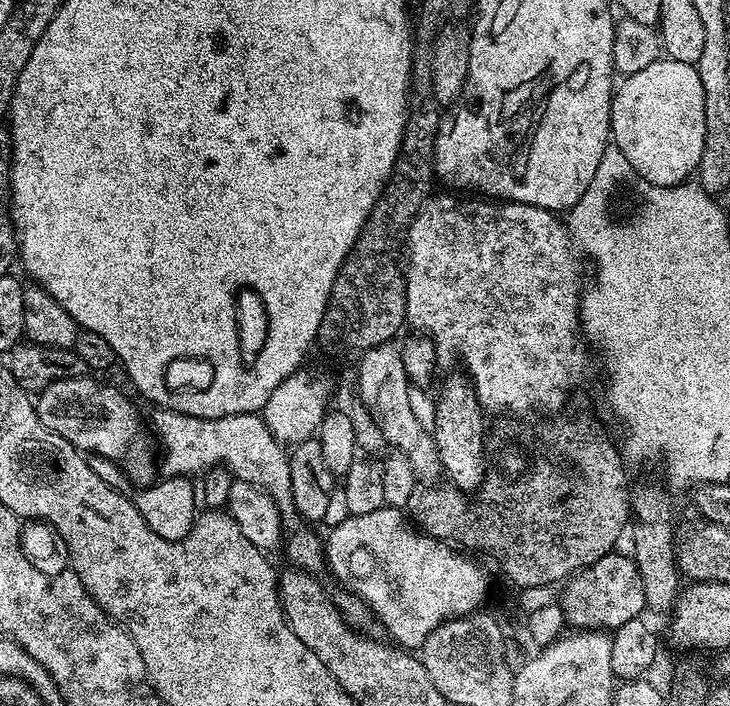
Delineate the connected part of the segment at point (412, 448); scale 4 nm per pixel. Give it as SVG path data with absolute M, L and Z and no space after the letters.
M389 342L366 350L359 358L360 369L356 372L356 384L360 387L360 400L364 403L361 405L372 413L372 420L380 429L381 437L387 443L389 440L396 447L393 449L410 462L412 476L416 478L421 476L424 479L421 481L432 482L442 472L438 446L434 442L431 431L426 427L425 421L423 424L412 409L414 392L410 387L400 351L401 349L395 343Z

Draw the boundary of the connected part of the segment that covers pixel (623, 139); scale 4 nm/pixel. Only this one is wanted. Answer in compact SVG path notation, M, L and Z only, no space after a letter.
M661 58L638 73L625 77L617 85L611 104L611 128L614 146L622 150L633 173L643 183L671 188L685 183L701 162L705 141L705 90L695 65Z

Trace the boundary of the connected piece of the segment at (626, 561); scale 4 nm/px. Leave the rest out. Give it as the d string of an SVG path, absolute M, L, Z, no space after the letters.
M631 555L603 556L598 558L588 568L581 568L563 585L564 593L559 593L558 603L564 612L564 619L573 629L576 630L615 630L622 626L624 622L631 619L641 618L645 611L645 601L643 594L642 578L639 577L639 571Z

